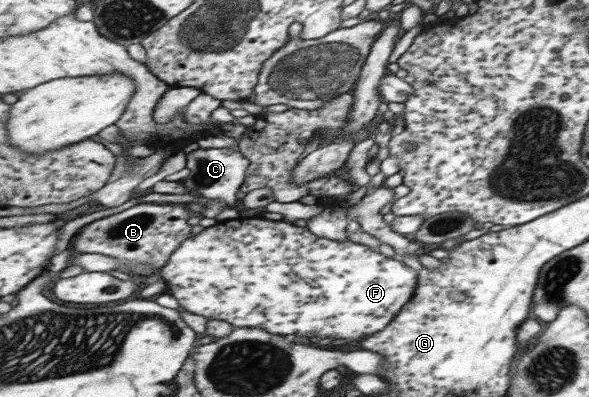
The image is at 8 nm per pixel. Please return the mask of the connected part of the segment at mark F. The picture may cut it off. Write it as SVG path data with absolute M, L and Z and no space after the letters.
M243 218L243 220L230 219L224 222L217 222L211 227L203 229L200 233L193 234L189 240L182 242L182 245L170 256L169 262L159 270L159 275L167 284L167 292L193 314L201 314L205 318L213 320L227 320L233 326L239 328L265 328L273 334L297 334L297 336L319 336L319 338L347 338L347 340L363 340L367 336L373 336L375 332L381 332L387 328L387 324L402 312L415 296L419 282L419 272L409 267L401 258L387 257L381 254L378 249L371 249L369 246L351 242L349 240L335 240L321 238L313 234L307 226L293 226L289 222L273 222L263 218Z

